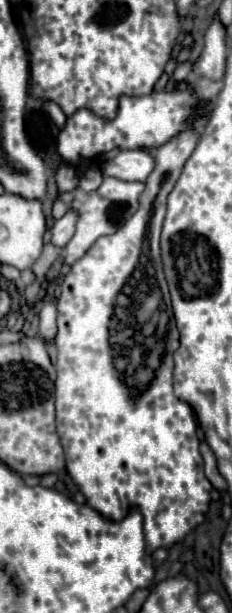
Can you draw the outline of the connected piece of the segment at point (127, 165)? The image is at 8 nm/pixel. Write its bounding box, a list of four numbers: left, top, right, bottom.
[100,151,156,181]

